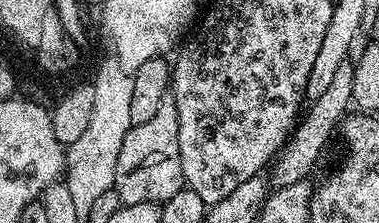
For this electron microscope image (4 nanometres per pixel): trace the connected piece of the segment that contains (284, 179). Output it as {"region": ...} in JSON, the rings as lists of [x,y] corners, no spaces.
{"region":[[[346,61],[339,65],[332,78],[331,84],[324,89],[323,94],[311,102],[304,111],[303,117],[296,123],[295,136],[286,141],[283,149],[271,162],[273,168],[272,185],[276,188],[287,188],[287,184],[304,181],[313,170],[313,165],[321,156],[321,149],[328,142],[329,137],[335,134],[338,126],[350,111],[353,97],[351,96],[351,80],[353,79],[353,62]]]}

